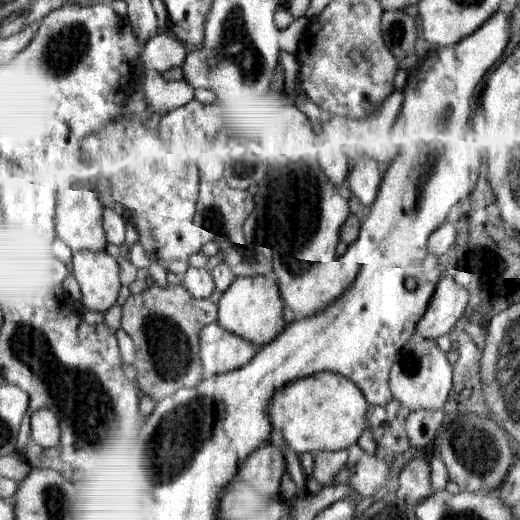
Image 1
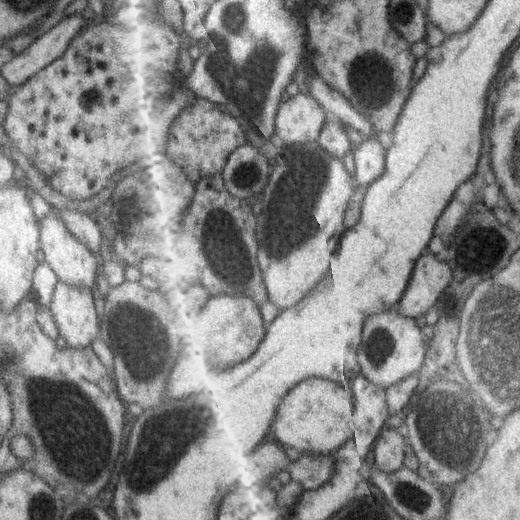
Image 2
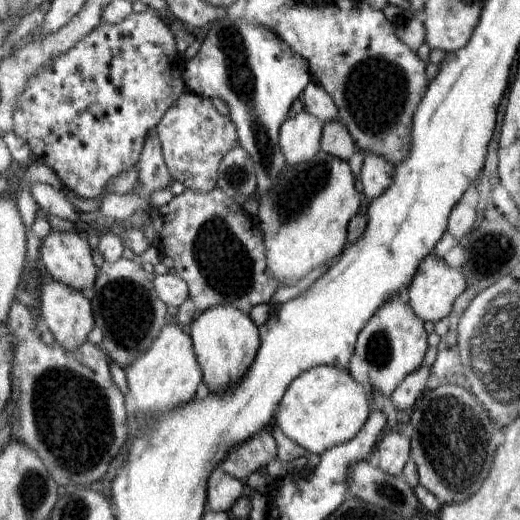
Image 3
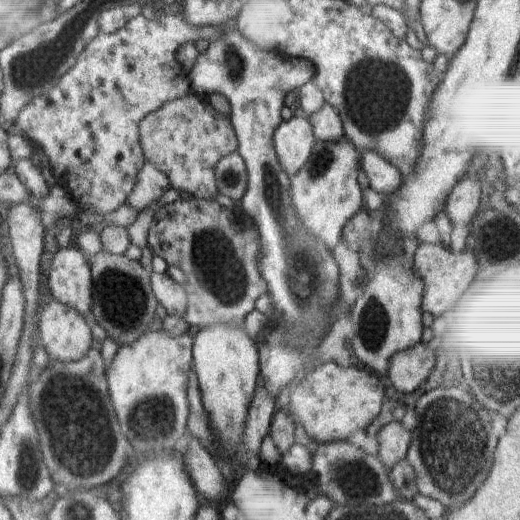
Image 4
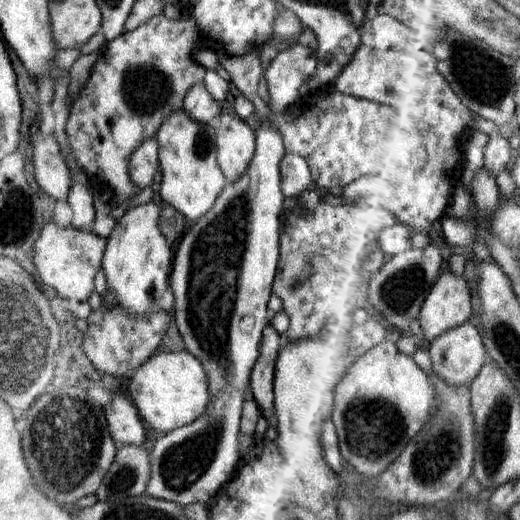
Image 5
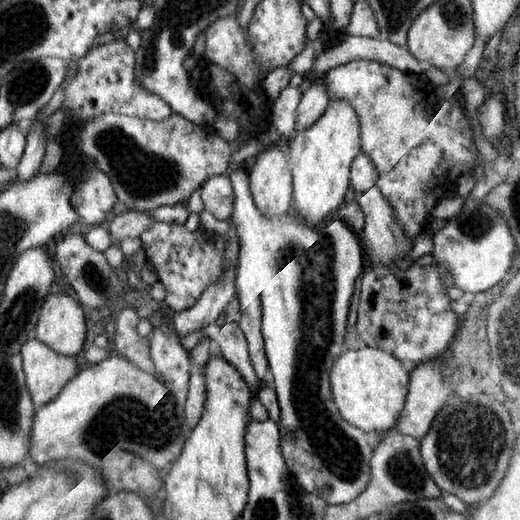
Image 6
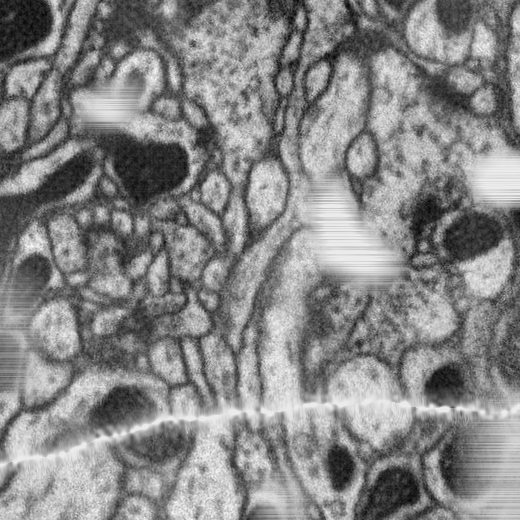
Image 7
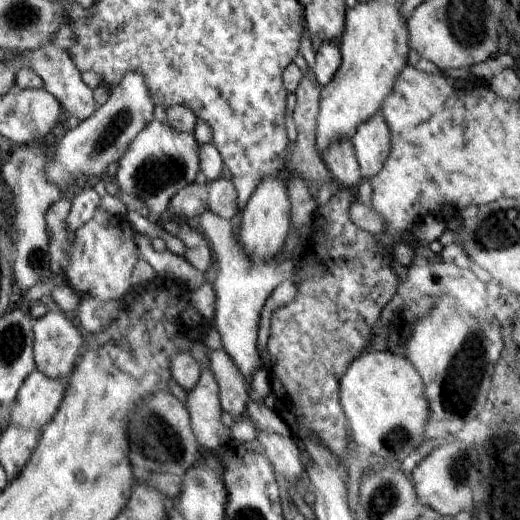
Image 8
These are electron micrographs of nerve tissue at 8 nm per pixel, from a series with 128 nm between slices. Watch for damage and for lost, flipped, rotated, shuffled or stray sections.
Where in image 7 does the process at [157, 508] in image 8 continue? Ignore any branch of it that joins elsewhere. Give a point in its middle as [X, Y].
[134, 519]

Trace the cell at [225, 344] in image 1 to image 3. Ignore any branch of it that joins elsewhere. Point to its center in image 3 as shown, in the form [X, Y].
[167, 377]

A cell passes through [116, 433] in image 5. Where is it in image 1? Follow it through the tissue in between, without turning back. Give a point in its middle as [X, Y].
[416, 478]

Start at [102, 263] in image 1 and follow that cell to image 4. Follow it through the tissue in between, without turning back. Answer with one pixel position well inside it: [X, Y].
[66, 336]

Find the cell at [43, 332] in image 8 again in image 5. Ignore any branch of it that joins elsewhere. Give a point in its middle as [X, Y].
[450, 304]

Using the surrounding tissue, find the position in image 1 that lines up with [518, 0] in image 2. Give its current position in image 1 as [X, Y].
[503, 13]

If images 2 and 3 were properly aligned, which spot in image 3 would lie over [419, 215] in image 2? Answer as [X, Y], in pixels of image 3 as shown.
[424, 230]

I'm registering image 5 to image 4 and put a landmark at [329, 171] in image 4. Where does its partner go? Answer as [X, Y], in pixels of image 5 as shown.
[192, 165]

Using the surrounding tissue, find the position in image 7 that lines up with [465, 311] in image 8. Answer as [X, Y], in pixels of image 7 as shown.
[457, 312]

